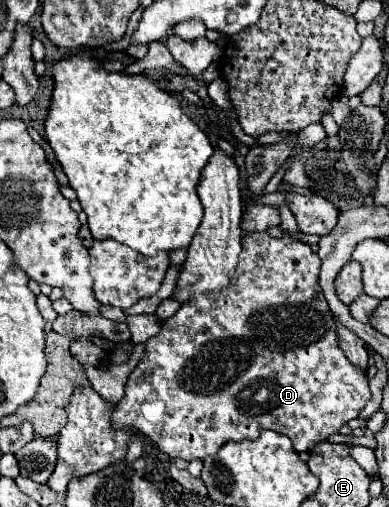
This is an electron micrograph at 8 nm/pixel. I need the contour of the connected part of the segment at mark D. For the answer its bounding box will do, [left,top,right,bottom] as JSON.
[111,232,371,462]

